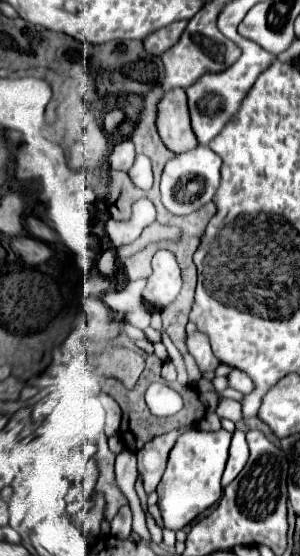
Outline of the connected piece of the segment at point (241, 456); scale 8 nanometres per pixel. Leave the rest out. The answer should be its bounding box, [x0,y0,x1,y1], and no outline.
[222,431,248,487]

